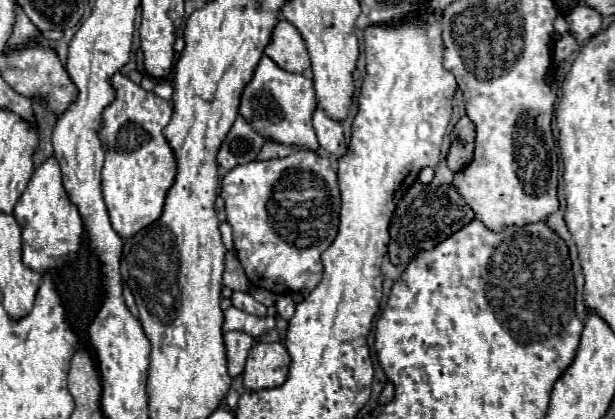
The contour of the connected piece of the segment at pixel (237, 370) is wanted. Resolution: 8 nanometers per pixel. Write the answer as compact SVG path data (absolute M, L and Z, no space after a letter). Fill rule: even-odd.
M227 331L223 337L225 337L225 347L227 347L229 375L237 377L245 369L247 353L253 347L253 337L243 333L243 331Z

